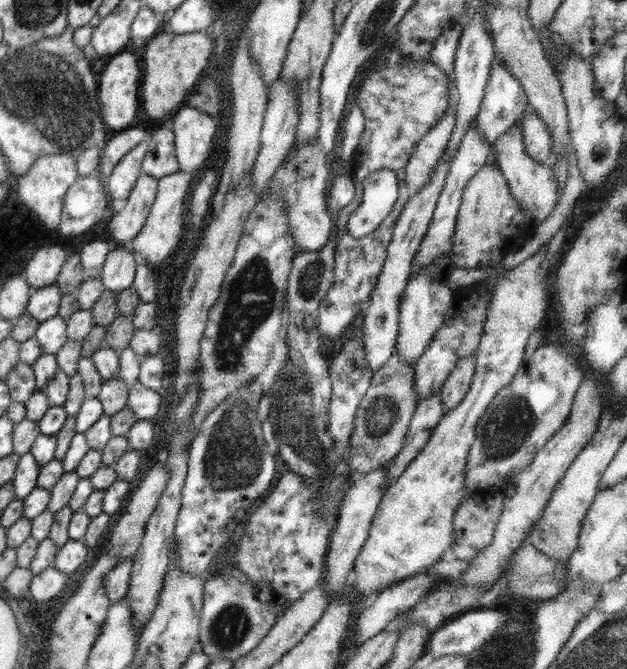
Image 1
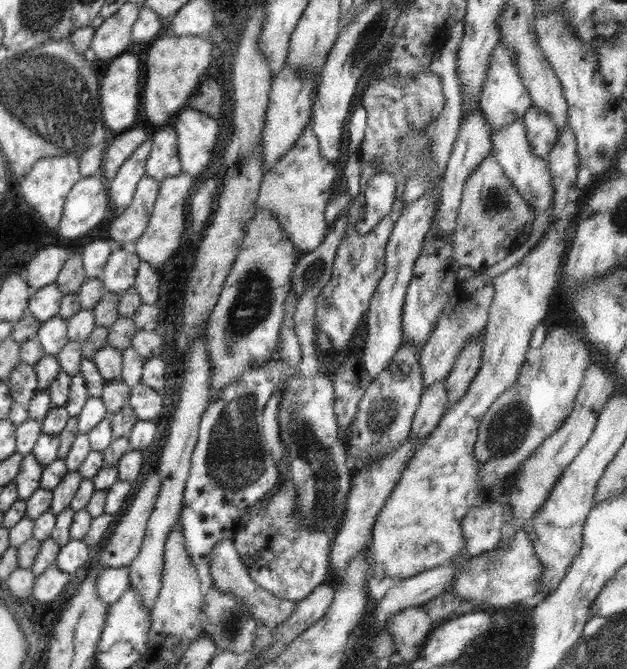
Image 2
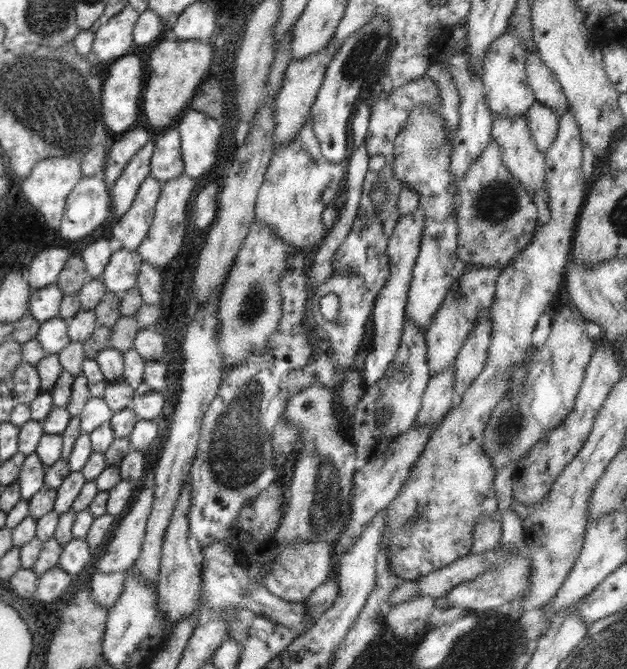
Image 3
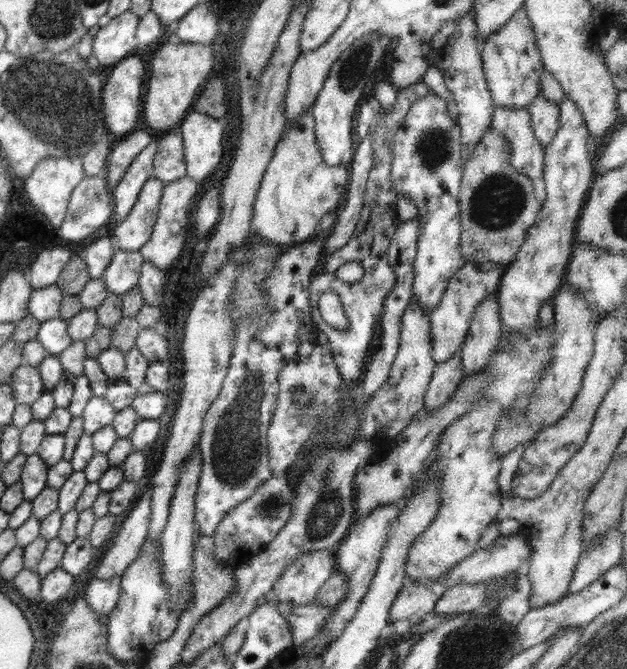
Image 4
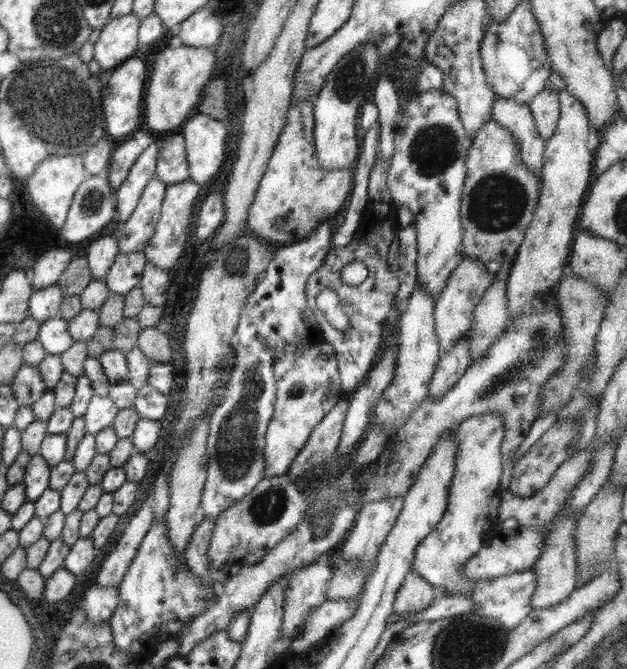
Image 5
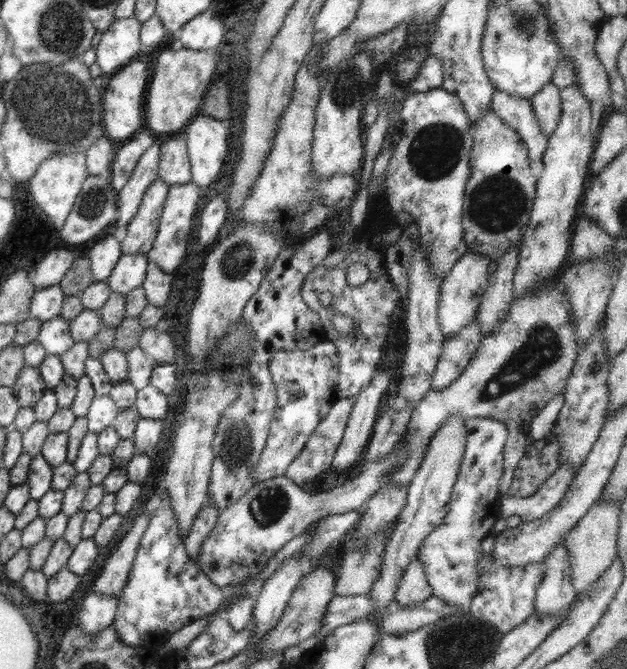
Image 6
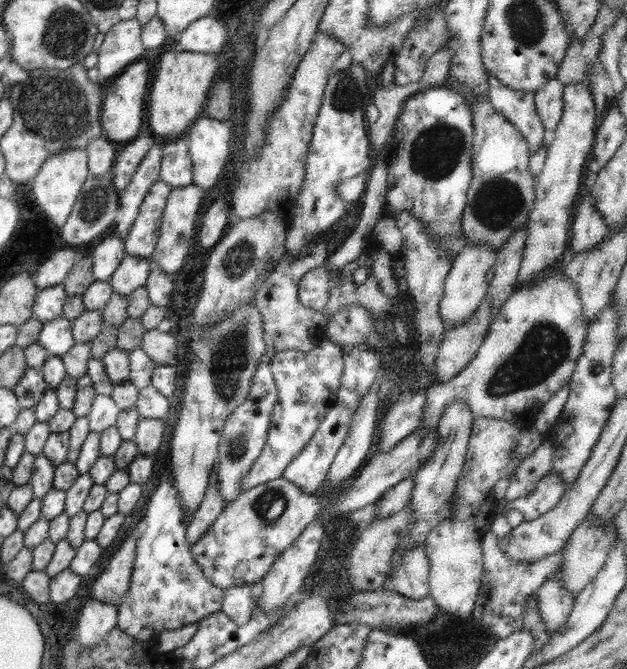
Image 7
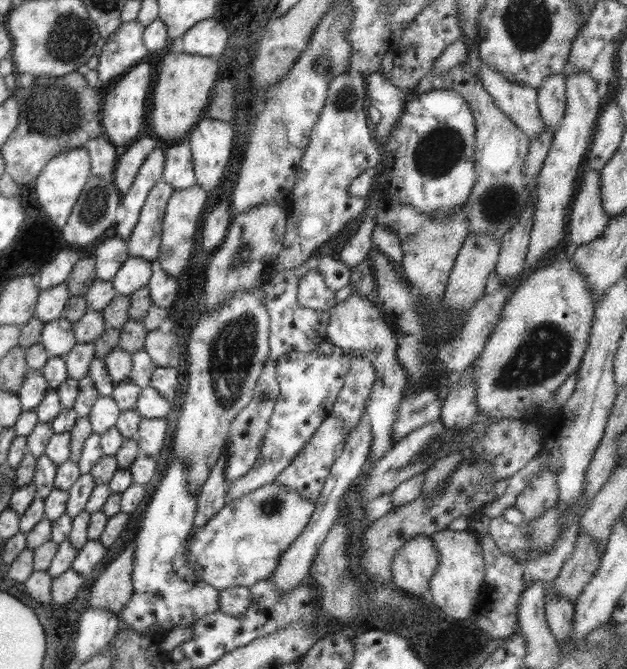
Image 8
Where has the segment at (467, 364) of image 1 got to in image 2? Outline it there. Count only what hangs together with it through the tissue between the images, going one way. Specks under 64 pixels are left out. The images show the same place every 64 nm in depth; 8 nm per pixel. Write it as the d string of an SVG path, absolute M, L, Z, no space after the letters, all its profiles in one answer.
M483 336L470 339L464 345L464 349L462 349L454 363L454 368L448 373L446 389L448 389L450 401L456 402L467 393L470 383L474 380L478 370L480 370L482 344L484 344L482 338Z

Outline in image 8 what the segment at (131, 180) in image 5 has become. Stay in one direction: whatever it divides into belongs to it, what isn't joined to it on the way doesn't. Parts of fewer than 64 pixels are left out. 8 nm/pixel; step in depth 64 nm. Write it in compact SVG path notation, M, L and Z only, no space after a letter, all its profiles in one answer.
M156 148L147 158L130 190L126 194L121 195L122 206L126 209L125 217L116 226L116 236L124 239L125 241L130 238L138 218L140 218L140 212L148 193L156 183L163 180L163 170L165 166L165 152L164 148Z

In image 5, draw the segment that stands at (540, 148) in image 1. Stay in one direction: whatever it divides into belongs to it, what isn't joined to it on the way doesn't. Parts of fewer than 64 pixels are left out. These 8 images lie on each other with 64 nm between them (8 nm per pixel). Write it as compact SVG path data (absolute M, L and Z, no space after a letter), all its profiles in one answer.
M548 87L538 93L529 103L528 107L534 115L536 129L544 141L556 131L557 122L560 120L559 93L553 87Z

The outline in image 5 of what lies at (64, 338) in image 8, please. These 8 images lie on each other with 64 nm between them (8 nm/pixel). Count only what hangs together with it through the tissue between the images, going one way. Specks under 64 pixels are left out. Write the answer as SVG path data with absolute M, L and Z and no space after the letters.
M60 316L41 323L37 341L42 344L48 355L62 354L73 345L68 332L68 320Z

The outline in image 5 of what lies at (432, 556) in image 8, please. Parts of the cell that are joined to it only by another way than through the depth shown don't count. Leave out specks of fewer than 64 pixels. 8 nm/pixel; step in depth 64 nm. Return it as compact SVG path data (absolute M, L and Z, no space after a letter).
M411 569L396 593L393 604L395 614L410 615L424 609L434 599L432 590L434 587Z

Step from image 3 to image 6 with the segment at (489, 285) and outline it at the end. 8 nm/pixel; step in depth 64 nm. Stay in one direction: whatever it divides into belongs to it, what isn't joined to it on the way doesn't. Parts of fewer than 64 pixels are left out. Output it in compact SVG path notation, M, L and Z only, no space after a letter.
M467 250L460 259L456 260L450 272L444 276L437 312L438 323L440 323L444 338L448 335L456 335L462 327L467 327L474 321L481 298L485 294L491 277L491 274L488 274L488 266L493 260L480 252Z

